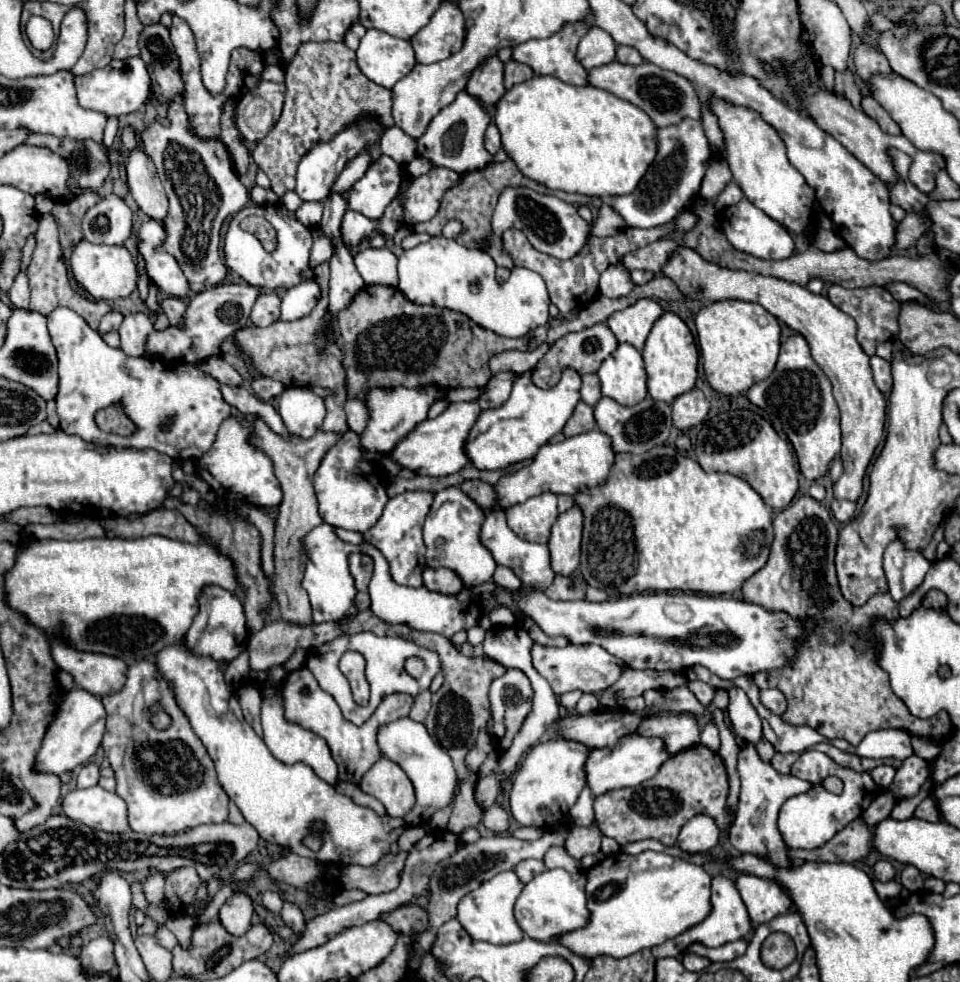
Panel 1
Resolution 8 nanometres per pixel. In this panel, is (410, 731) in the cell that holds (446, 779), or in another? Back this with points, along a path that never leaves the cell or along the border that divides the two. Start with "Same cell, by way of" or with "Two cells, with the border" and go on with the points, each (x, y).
Same cell, by way of (433, 755)

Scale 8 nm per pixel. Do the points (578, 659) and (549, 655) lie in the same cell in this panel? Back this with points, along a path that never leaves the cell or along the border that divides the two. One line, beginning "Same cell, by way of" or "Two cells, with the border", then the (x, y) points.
Same cell, by way of (564, 657)

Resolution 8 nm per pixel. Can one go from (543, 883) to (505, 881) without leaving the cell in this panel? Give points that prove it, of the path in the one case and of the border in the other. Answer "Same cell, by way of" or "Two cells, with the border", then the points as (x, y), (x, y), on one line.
Two cells, with the border (525, 885), (514, 906), (516, 922), (518, 922), (518, 926), (520, 926), (525, 935)

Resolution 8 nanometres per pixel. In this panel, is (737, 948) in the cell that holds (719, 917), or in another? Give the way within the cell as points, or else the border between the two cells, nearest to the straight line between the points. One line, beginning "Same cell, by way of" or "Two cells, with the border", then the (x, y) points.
Two cells, with the border (685, 953), (686, 948), (693, 943), (700, 943), (708, 948), (717, 948), (740, 938), (748, 938)

